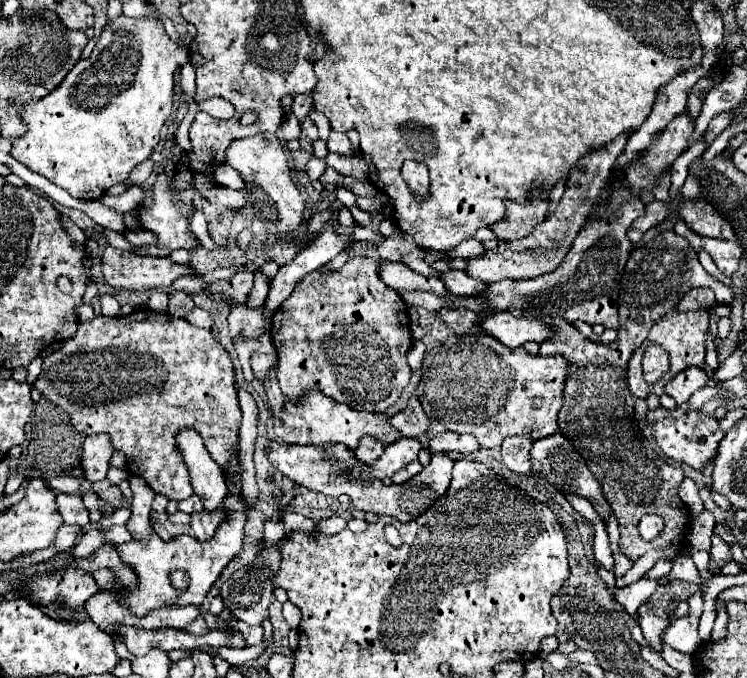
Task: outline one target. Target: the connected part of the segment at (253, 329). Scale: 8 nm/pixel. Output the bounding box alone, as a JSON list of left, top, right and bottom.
[228,304,264,340]

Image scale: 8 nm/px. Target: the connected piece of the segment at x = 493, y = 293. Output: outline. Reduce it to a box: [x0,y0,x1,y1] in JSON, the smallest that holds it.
[400,184,644,330]

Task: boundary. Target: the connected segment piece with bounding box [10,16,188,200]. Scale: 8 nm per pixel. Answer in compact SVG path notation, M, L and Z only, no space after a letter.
M126 16L116 18L114 22L108 24L108 28L102 30L100 40L98 40L94 52L90 54L90 58L78 60L78 62L74 64L74 68L66 74L66 78L64 78L50 94L46 94L46 96L40 98L40 100L32 100L32 102L28 102L28 104L24 104L24 106L20 108L18 116L20 116L22 124L26 126L26 134L24 134L24 136L18 136L18 138L12 138L12 150L10 150L10 154L12 154L18 162L22 162L26 168L30 168L32 172L36 172L36 174L48 178L52 184L64 188L64 190L66 190L70 196L74 196L74 198L80 198L80 200L82 200L82 198L84 198L84 200L98 200L98 198L102 198L102 194L104 194L110 186L114 186L114 184L118 184L118 182L124 182L124 180L130 176L130 172L132 172L138 164L142 164L146 158L150 158L150 154L154 152L156 144L160 142L160 128L164 126L164 122L168 120L170 110L172 110L174 72L176 72L176 68L184 66L186 62L188 62L188 48L186 48L186 46L178 46L176 42L172 42L172 40L166 36L164 26L162 26L160 20L154 20L154 18L126 18Z

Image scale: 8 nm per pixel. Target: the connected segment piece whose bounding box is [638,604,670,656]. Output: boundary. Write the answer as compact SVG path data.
M644 604L638 608L638 612L642 612L640 616L640 628L644 632L644 638L648 640L650 648L656 650L662 656L662 642L660 642L660 634L664 632L664 628L670 624L668 618L660 618L650 610L650 604Z

